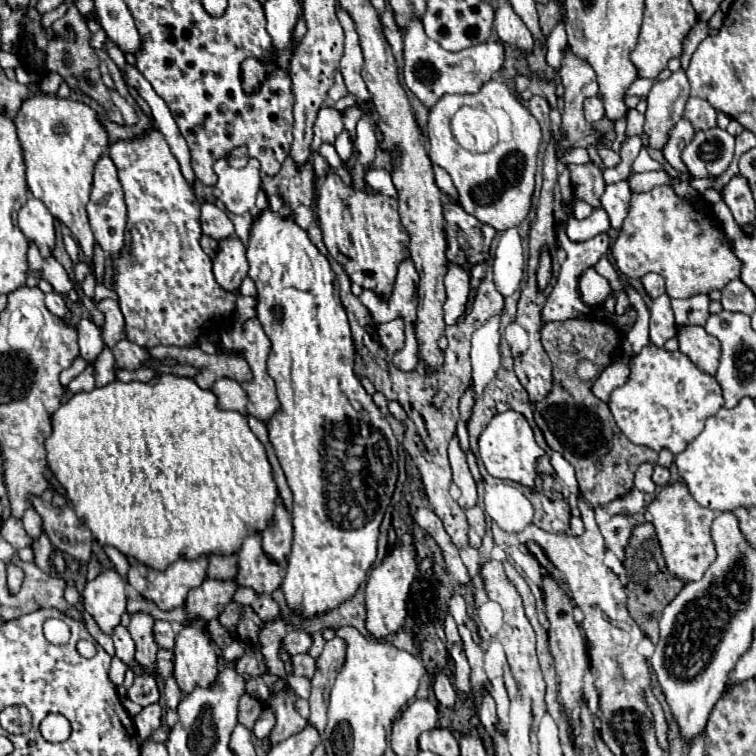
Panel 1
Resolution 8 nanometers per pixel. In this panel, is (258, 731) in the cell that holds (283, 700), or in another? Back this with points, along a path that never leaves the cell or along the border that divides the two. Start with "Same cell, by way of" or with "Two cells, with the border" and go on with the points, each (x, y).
Two cells, with the border (263, 707), (270, 707), (270, 709), (274, 711), (274, 717), (276, 717), (276, 725), (274, 725), (274, 729), (272, 729), (272, 732), (268, 737)

